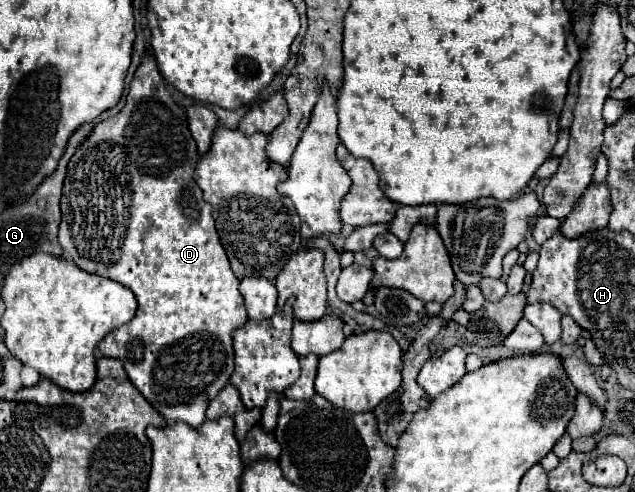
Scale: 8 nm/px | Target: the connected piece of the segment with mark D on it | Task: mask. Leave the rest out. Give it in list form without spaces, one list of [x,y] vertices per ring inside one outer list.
[[[146,52],[130,84],[124,108],[116,116],[96,124],[94,132],[70,158],[60,200],[62,222],[58,228],[58,242],[64,256],[90,274],[124,284],[138,300],[134,318],[110,332],[98,344],[98,350],[108,358],[122,360],[130,382],[166,420],[182,420],[194,428],[206,422],[208,404],[230,382],[234,372],[232,330],[244,326],[248,320],[244,298],[238,290],[240,280],[230,270],[214,226],[212,208],[204,202],[202,190],[194,180],[198,158],[186,112],[166,88],[152,52]]]

